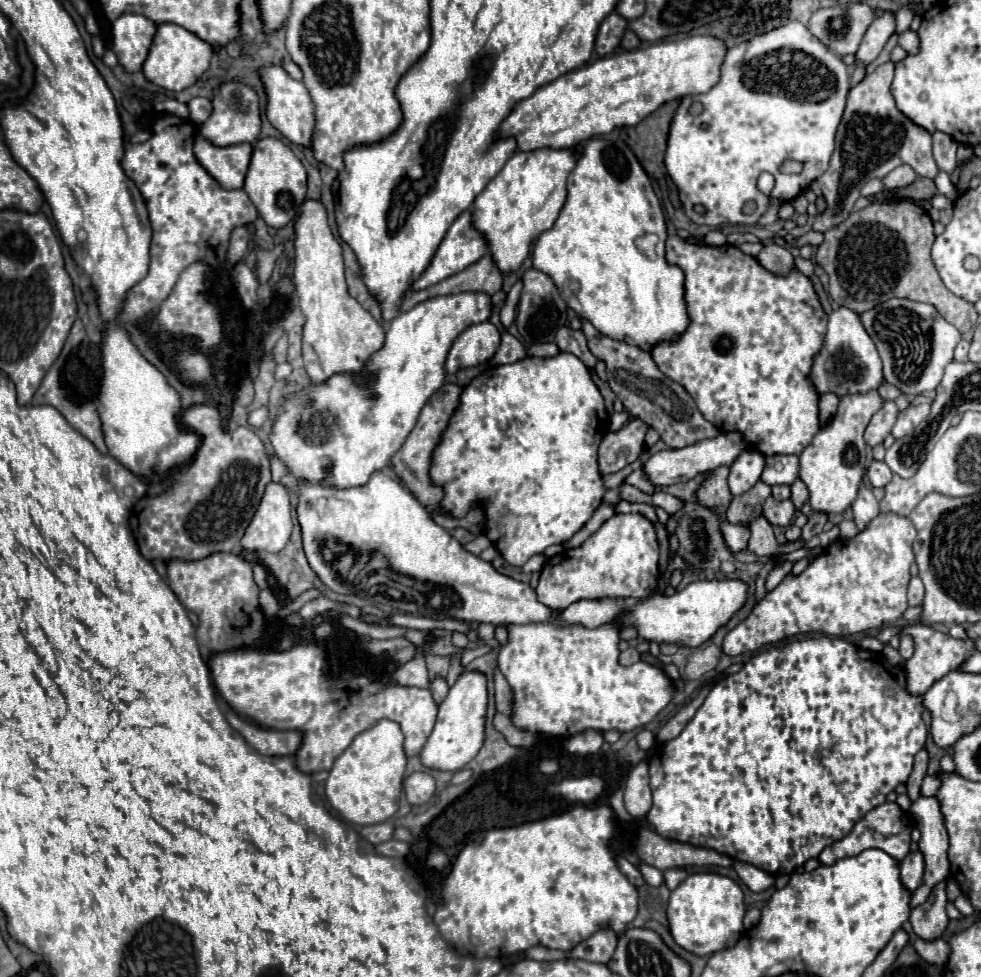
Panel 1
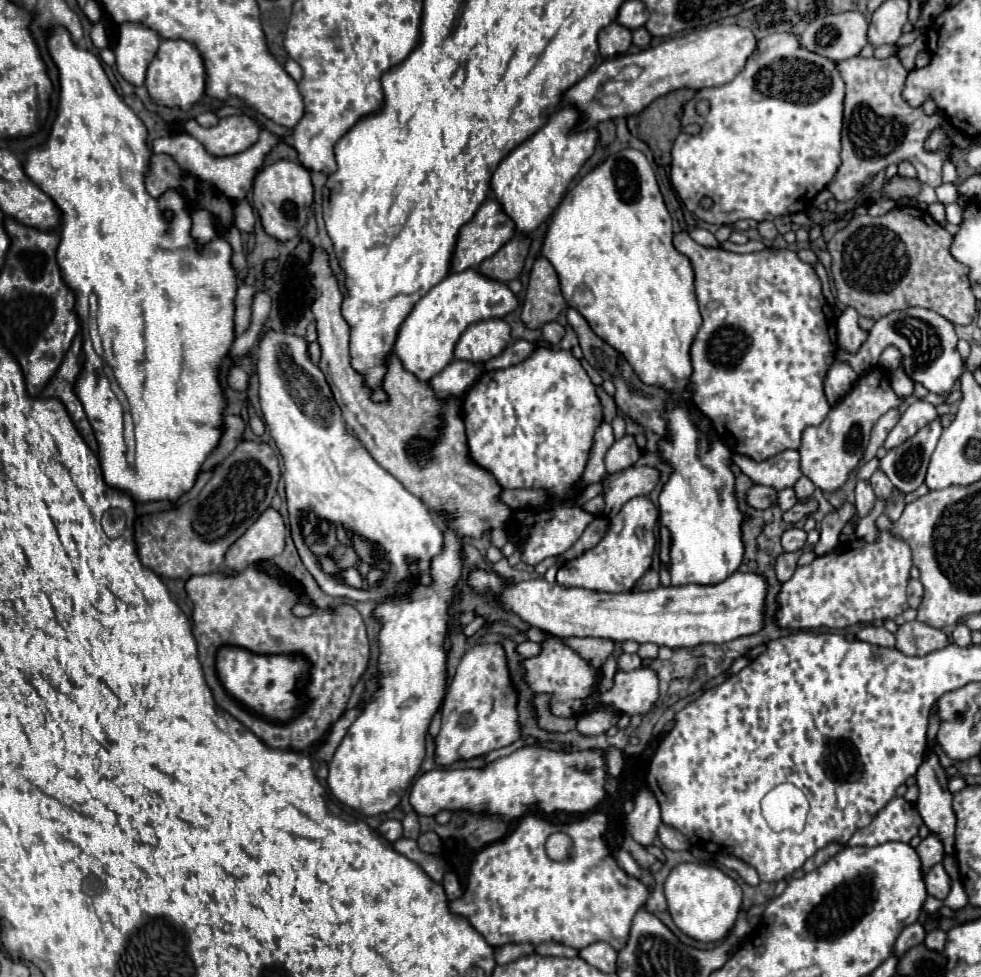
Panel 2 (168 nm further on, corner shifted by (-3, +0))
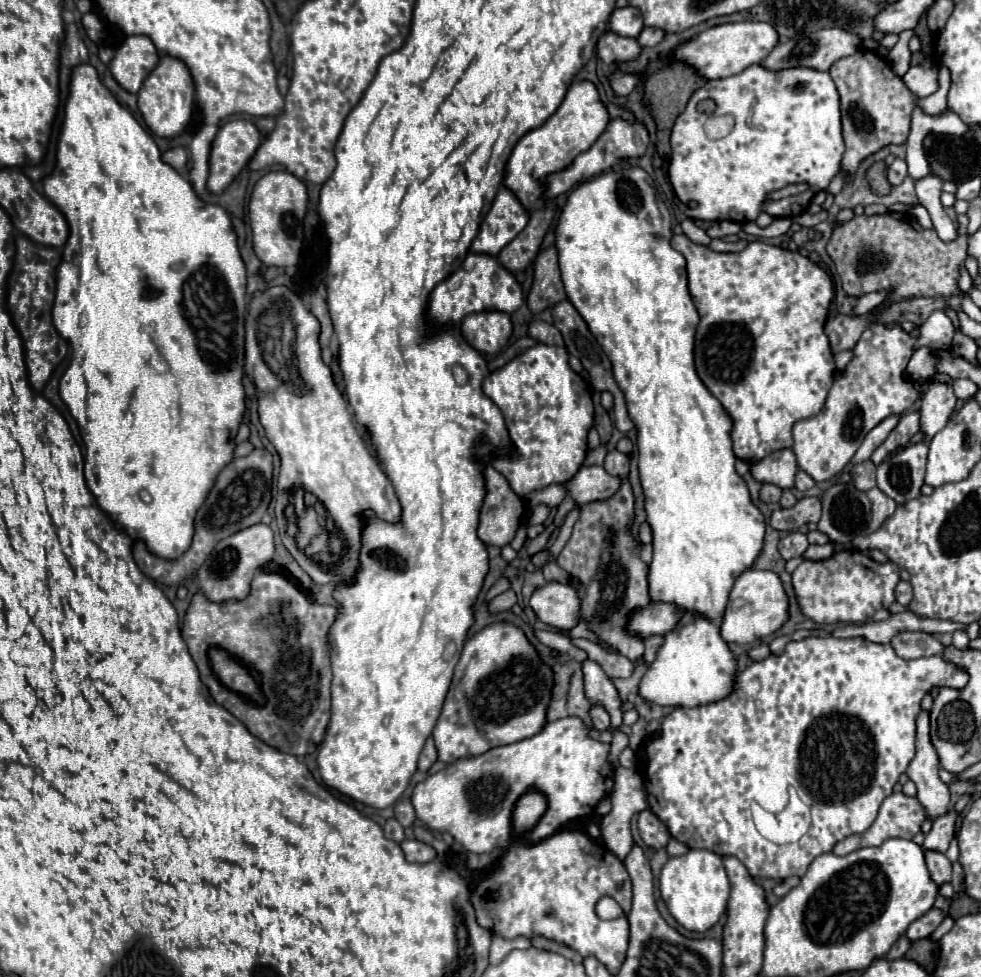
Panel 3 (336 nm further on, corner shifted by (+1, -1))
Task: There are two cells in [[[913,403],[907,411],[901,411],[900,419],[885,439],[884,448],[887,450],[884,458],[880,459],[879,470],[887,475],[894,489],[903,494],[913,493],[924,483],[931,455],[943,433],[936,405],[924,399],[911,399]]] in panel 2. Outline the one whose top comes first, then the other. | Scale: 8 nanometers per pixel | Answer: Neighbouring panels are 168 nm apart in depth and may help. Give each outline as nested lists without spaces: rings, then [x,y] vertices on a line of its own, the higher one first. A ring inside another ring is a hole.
[[[919,398],[911,401],[913,403],[907,407],[907,411],[904,409],[901,411],[899,421],[885,439],[885,450],[896,449],[904,441],[913,437],[919,429],[923,429],[928,423],[939,418],[936,405]]]
[[[940,418],[931,421],[896,449],[887,450],[884,458],[880,459],[879,470],[883,471],[884,475],[887,475],[889,481],[893,483],[894,489],[902,491],[905,495],[913,493],[915,489],[924,483],[931,455],[935,451],[935,446],[941,433],[943,433],[941,424]]]

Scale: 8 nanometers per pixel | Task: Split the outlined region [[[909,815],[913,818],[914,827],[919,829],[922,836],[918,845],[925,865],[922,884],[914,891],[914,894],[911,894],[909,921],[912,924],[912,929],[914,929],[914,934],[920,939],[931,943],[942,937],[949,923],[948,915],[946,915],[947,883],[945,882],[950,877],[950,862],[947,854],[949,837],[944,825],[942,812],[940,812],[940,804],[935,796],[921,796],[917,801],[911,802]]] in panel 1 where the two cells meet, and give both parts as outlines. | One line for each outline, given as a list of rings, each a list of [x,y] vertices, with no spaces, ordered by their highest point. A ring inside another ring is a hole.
[[[921,796],[917,799],[917,801],[911,802],[909,815],[913,818],[914,827],[919,829],[922,836],[920,837],[918,845],[925,865],[922,884],[919,885],[916,891],[914,891],[914,894],[911,894],[909,905],[911,909],[915,909],[915,907],[924,904],[928,897],[930,897],[930,894],[936,885],[945,882],[947,878],[950,877],[950,862],[947,854],[949,847],[949,837],[947,829],[944,825],[942,812],[940,812],[940,804],[936,800],[935,796]]]
[[[943,882],[936,885],[924,904],[911,909],[909,921],[914,934],[929,943],[940,939],[949,923],[946,915],[946,884]]]

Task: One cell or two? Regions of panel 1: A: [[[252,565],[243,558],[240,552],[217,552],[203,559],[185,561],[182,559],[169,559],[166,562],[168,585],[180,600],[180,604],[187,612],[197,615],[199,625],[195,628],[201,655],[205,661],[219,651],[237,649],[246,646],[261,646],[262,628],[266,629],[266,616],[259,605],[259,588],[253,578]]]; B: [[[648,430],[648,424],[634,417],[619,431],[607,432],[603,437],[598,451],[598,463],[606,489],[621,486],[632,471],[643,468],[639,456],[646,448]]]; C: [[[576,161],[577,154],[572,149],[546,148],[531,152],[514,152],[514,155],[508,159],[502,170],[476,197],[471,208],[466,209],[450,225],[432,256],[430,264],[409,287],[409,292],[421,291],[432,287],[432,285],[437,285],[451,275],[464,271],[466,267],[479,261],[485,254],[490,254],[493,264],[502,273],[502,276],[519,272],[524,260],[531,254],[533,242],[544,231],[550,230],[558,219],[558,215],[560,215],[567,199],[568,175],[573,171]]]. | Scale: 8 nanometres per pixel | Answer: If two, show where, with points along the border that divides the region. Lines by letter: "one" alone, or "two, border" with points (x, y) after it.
A: one
B: two, border (638, 458), (616, 472), (603, 476)
C: two, border (471, 208), (471, 225), (481, 235), (487, 253)

